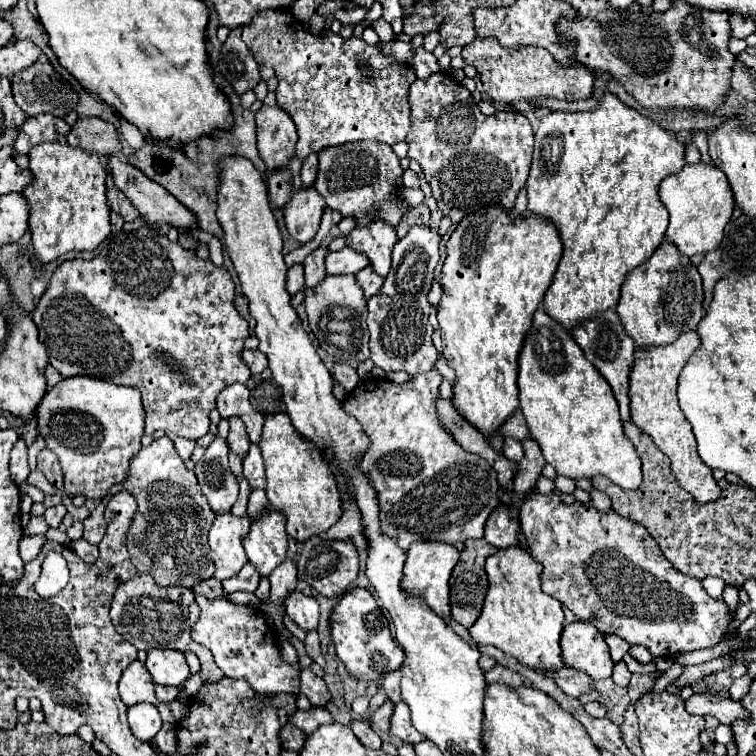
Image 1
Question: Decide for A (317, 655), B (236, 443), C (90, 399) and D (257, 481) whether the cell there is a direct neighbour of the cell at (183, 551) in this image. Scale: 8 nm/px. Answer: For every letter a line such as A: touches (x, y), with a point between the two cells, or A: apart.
A: apart
B: apart
C: touches (128, 469)
D: apart

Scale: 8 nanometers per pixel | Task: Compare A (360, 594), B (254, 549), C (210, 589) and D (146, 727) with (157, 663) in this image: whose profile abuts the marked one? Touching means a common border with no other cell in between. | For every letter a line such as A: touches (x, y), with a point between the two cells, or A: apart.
A: apart
B: apart
C: apart
D: apart

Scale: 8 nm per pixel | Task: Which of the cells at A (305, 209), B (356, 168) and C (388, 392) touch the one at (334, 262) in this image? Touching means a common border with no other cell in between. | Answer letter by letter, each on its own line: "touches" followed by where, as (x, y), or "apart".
A: apart
B: apart
C: apart

